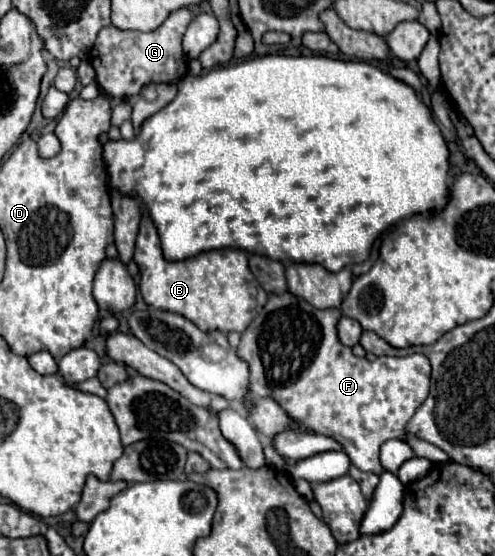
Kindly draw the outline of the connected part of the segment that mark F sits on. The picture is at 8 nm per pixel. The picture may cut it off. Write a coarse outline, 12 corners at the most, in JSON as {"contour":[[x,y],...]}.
{"contour":[[270,294],[242,334],[250,394],[382,474],[406,434],[430,362],[358,358],[340,310]]}

